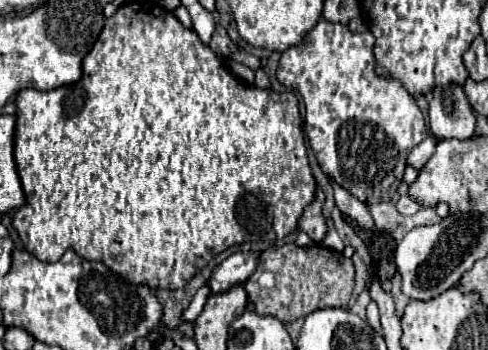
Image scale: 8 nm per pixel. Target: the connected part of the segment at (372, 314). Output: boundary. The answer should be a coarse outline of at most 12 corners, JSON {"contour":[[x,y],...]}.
{"contour":[[370,302],[366,310],[368,324],[382,332],[380,316],[378,316],[378,306]]}

